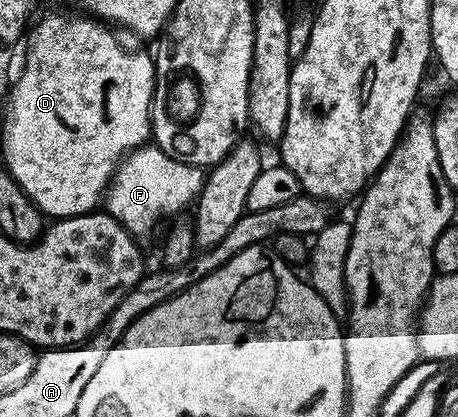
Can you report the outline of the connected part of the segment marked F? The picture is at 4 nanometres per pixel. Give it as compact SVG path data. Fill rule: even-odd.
M143 145L131 151L114 170L114 177L104 196L105 210L124 225L129 235L143 237L165 215L174 215L197 200L204 175L199 168L168 157L157 145Z

